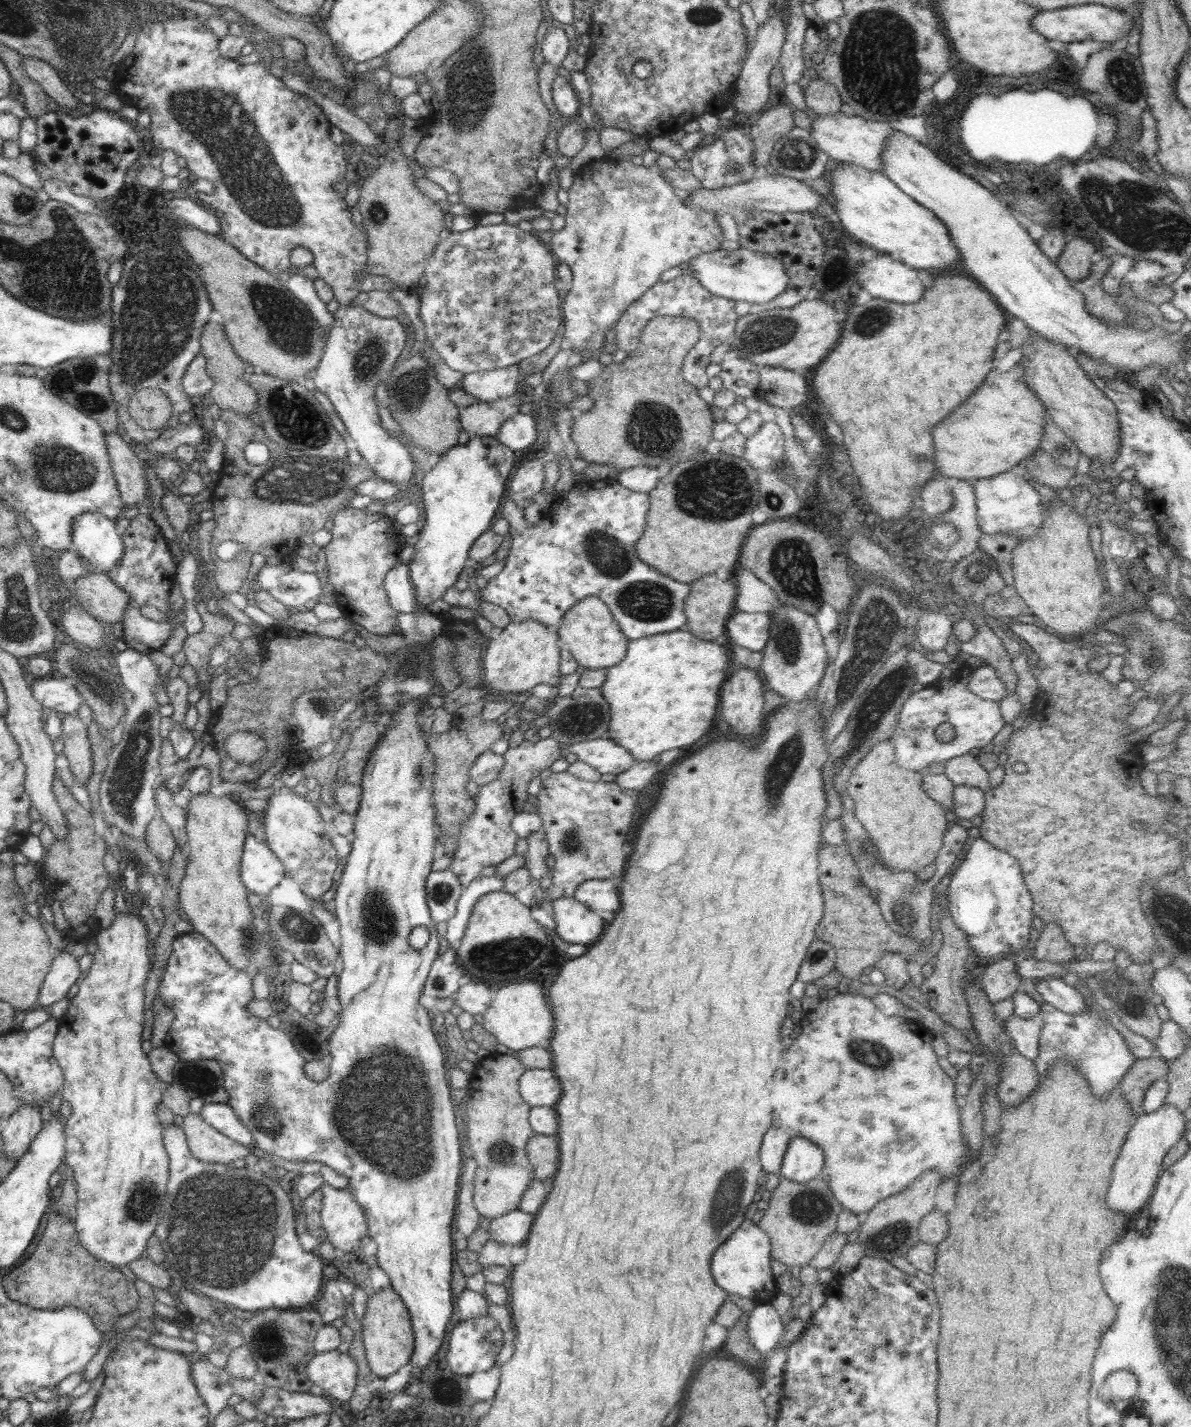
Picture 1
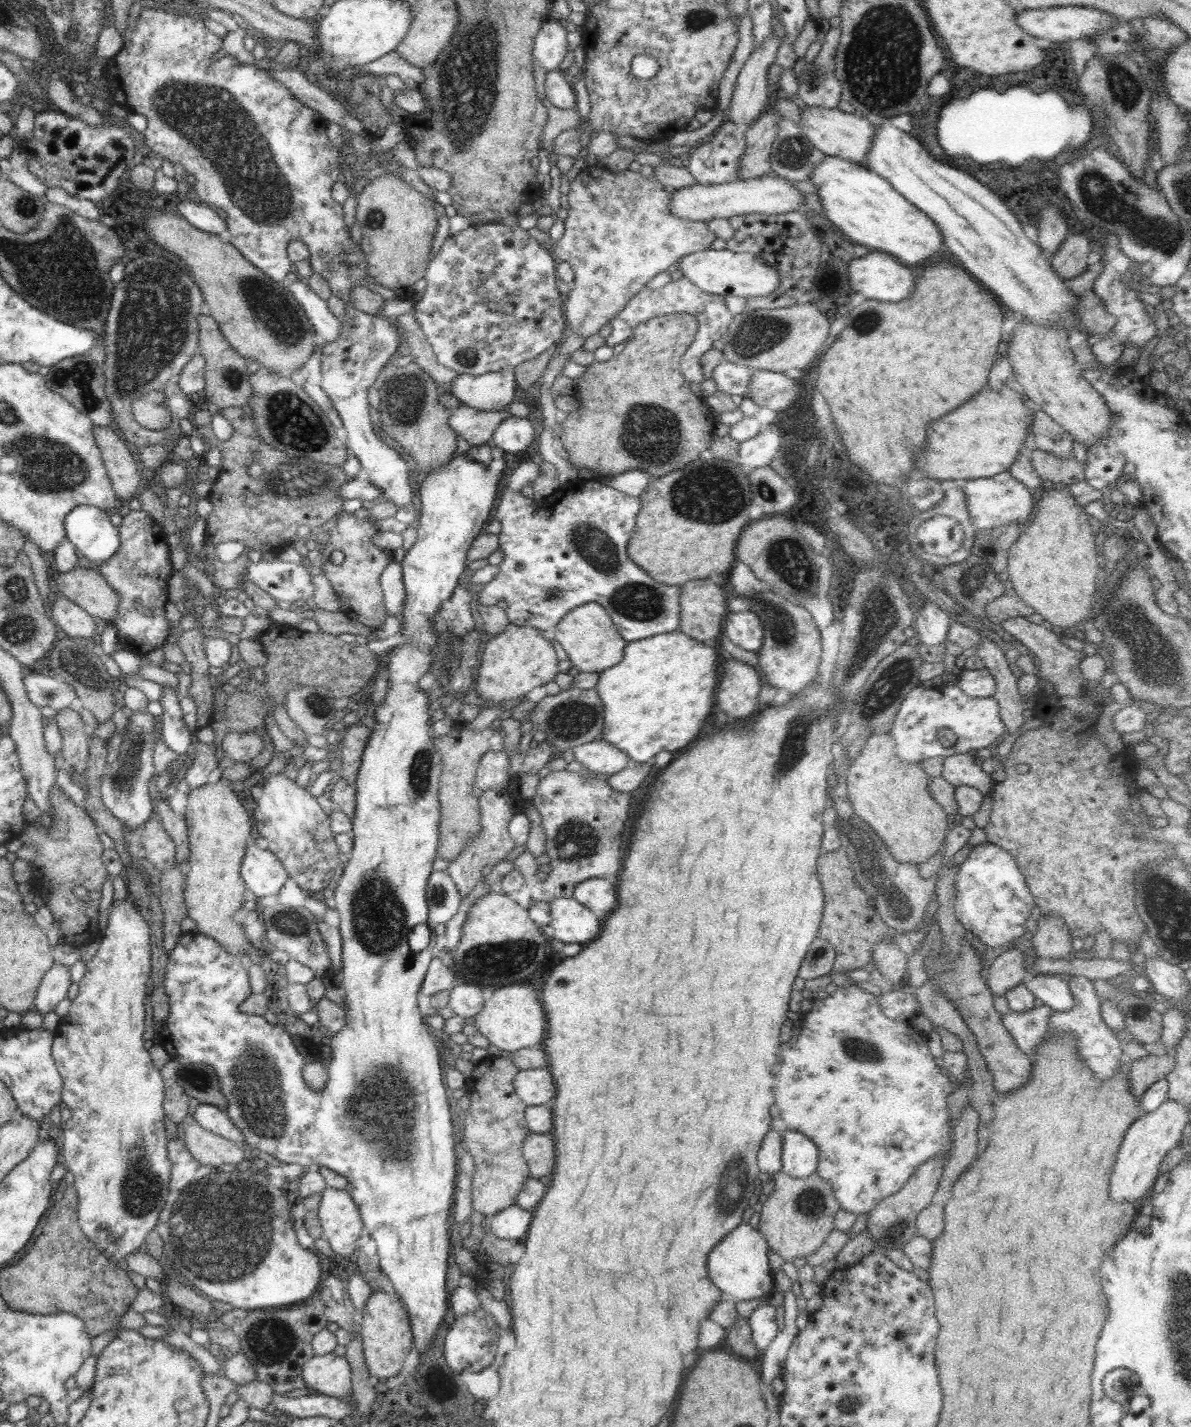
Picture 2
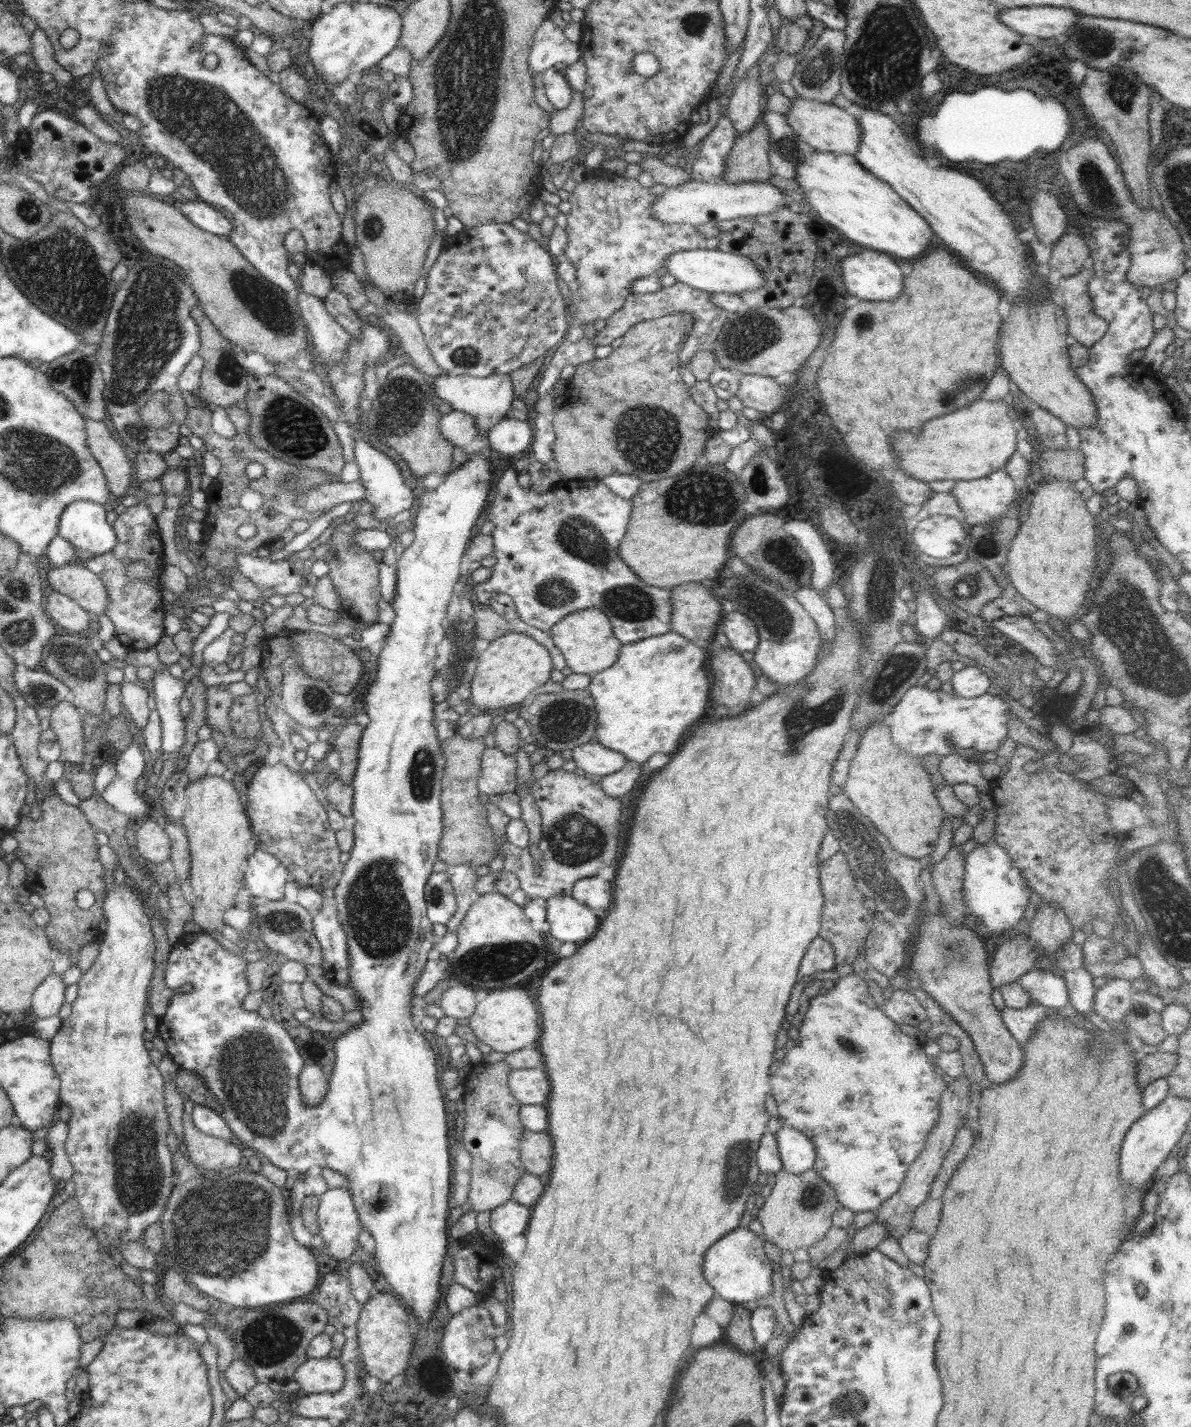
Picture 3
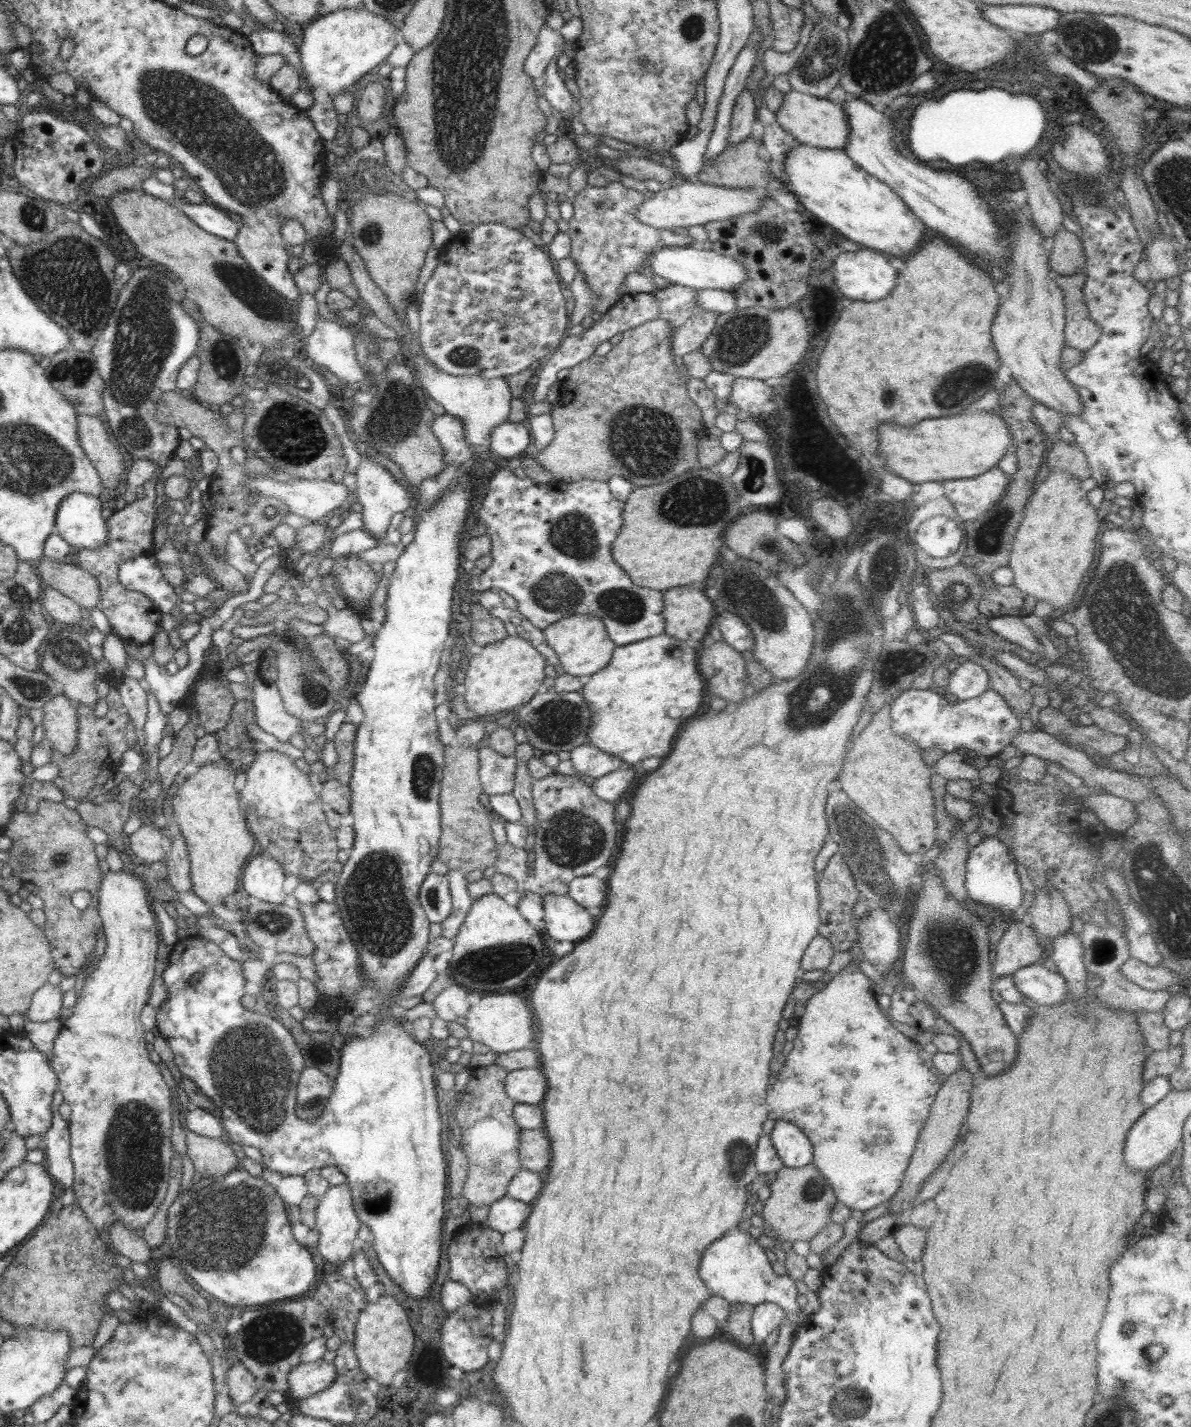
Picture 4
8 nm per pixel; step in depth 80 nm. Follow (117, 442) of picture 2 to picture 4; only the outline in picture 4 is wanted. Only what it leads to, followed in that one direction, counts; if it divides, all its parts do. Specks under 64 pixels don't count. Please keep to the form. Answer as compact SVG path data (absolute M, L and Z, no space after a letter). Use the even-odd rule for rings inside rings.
M78 413L78 441L96 467L104 487L116 488L125 480L126 469L122 463L127 456L110 437L102 421Z

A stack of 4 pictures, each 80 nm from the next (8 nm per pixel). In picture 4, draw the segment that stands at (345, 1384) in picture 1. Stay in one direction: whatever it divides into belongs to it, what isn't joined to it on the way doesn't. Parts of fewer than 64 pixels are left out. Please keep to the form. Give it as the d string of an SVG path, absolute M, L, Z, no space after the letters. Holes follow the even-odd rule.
M318 1360L301 1363L288 1373L290 1397L292 1399L309 1398L322 1390L328 1390L336 1384L337 1370L333 1363Z

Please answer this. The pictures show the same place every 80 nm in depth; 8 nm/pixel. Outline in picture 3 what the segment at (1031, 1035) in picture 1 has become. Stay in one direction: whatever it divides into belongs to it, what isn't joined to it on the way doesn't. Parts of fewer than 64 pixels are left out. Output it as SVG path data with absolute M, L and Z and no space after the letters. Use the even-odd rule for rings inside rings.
M1030 1004L1021 1009L1005 1007L1001 1010L1002 1022L1014 1035L1022 1048L1026 1044L1028 1037L1034 1034L1035 1028L1042 1022L1042 1019L1050 1015L1057 1018L1073 1018L1077 1015L1077 1011L1071 1004L1062 1008Z

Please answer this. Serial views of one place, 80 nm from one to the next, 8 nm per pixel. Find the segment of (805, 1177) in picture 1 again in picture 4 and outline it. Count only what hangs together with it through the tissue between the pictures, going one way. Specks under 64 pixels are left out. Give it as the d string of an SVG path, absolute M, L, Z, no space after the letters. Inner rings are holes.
M776 1120L769 1134L770 1140L784 1167L800 1168L813 1162L814 1153L810 1139L794 1124Z

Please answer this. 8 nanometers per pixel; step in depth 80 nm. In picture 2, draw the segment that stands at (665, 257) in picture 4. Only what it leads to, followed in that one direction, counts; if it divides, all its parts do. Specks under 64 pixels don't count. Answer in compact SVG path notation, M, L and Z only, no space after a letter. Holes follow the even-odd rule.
M706 249L678 259L678 270L700 290L710 294L734 295L742 298L763 297L773 293L780 284L775 266L770 266L752 253L728 249Z

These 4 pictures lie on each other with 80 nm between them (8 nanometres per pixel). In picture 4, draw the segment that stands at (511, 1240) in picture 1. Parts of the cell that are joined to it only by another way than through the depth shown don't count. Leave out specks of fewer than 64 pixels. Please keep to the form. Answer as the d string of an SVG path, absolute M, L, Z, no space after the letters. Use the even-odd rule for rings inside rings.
M504 1196L489 1206L489 1215L486 1217L487 1226L506 1234L516 1228L523 1228L530 1213L530 1204Z

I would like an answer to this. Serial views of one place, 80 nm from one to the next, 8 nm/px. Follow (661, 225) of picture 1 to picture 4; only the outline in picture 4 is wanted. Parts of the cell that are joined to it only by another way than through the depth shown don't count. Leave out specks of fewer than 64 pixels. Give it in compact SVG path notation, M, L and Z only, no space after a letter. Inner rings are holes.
M619 182L604 187L588 185L574 197L574 216L569 220L568 236L571 238L570 257L584 274L586 284L597 294L594 312L604 314L623 295L620 291L626 274L647 272L647 258L657 250L672 246L701 248L702 242L695 243L688 235L688 227L658 229L640 222L635 217L638 205L647 199L646 192L639 192Z

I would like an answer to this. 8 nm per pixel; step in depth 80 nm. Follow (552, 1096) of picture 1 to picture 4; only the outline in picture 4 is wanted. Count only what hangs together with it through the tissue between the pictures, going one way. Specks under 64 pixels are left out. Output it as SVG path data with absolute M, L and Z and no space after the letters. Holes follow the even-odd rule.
M540 1067L510 1071L505 1080L505 1091L517 1103L539 1104L547 1091L546 1077Z

